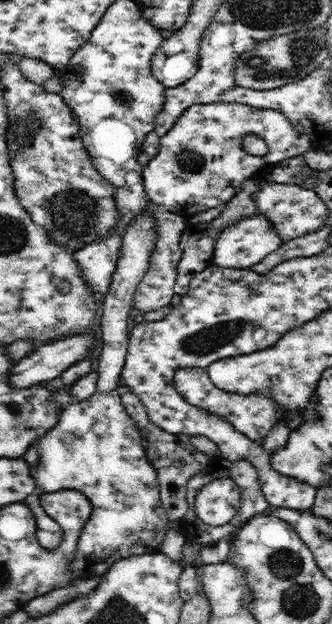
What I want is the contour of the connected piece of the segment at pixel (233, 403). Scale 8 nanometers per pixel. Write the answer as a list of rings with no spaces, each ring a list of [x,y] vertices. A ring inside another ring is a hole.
[[[207,367],[179,369],[174,374],[173,386],[185,402],[197,407],[201,412],[222,417],[225,421],[229,421],[235,430],[254,441],[265,438],[273,426],[279,422],[279,416],[281,416],[277,411],[277,405],[263,391],[243,396],[216,388],[208,375]]]

